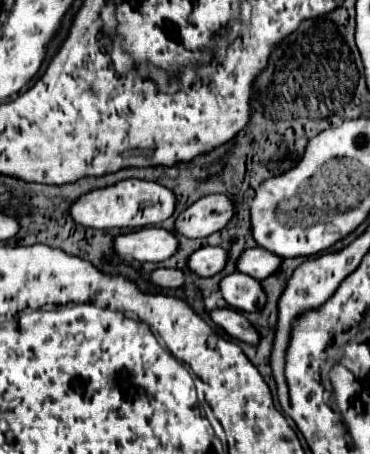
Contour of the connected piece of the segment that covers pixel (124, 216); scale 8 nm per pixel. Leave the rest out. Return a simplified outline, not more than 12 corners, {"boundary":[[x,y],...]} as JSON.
{"boundary":[[128,178],[70,208],[86,228],[140,228],[170,218],[166,186]]}

